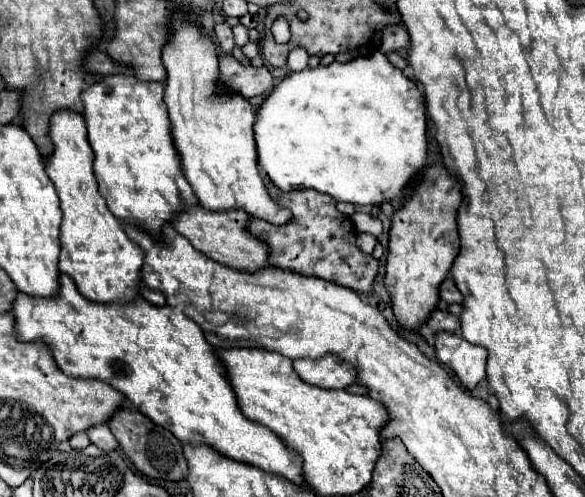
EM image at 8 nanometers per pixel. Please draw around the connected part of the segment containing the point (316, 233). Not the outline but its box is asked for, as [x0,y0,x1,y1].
[246,177,378,295]

